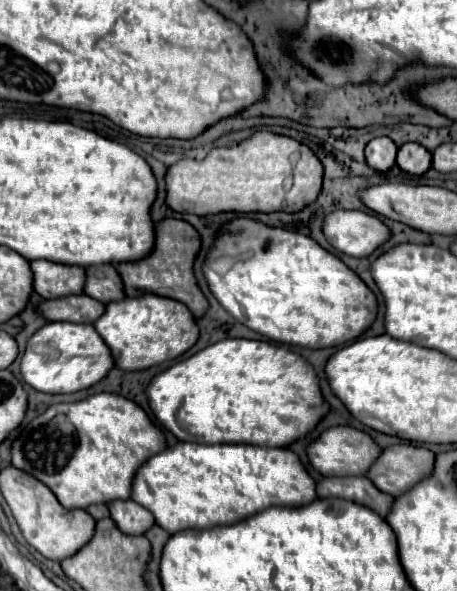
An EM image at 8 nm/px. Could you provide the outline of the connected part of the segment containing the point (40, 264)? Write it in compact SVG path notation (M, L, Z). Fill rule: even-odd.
M32 261L34 289L44 299L82 295L86 283L86 269L76 265L60 265L50 261Z

